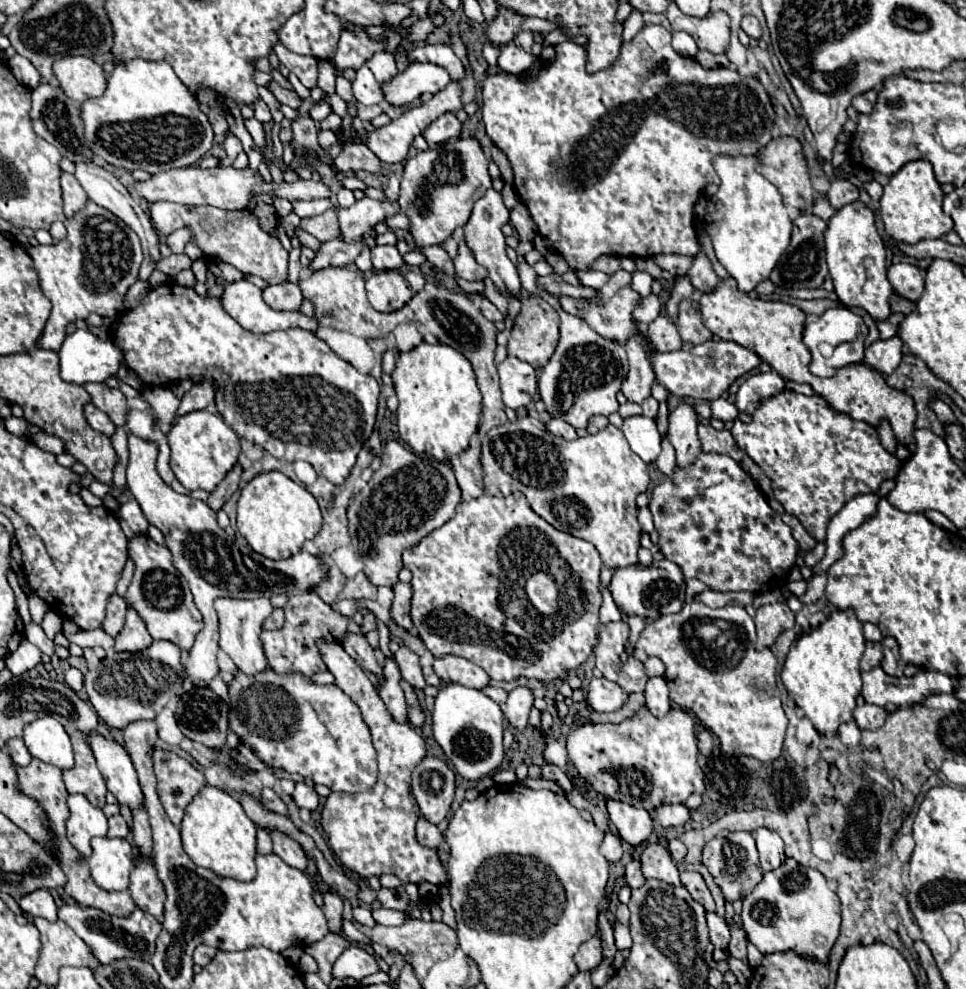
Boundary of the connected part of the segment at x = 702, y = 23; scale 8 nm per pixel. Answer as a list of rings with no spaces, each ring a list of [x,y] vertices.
[[[673,2],[667,10],[667,18],[673,30],[685,30],[693,36],[699,50],[711,54],[725,54],[729,48],[729,16],[723,10],[709,14],[707,18],[691,18],[683,14]]]

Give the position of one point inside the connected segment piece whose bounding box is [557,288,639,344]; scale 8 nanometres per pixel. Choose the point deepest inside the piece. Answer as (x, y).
(613, 319)

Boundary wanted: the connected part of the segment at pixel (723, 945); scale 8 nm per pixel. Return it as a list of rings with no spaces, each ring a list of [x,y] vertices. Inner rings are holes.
[[[709,912],[707,914],[707,924],[709,924],[709,940],[715,948],[723,950],[725,952],[725,960],[729,960],[729,940],[731,940],[731,932],[729,932],[729,926],[725,922],[725,918],[717,916],[715,912]]]

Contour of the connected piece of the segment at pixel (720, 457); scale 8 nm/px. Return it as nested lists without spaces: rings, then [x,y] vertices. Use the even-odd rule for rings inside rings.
[[[701,452],[691,466],[675,466],[673,476],[665,476],[653,488],[649,510],[653,514],[655,530],[659,532],[659,550],[663,552],[663,556],[677,566],[683,566],[681,572],[685,578],[697,576],[717,592],[745,590],[757,594],[783,588],[799,556],[799,544],[795,542],[791,528],[769,506],[755,480],[727,454]]]

